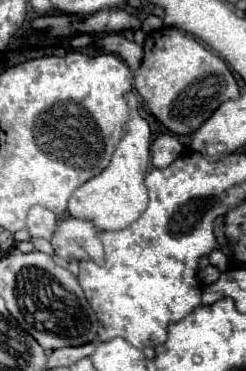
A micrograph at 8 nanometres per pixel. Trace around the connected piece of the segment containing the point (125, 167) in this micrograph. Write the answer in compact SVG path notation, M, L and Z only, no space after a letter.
M134 86L131 87L131 91L136 95L135 93L125 95L125 101L129 107L129 121L127 121L125 133L111 157L111 163L99 175L95 175L87 183L83 183L69 201L71 217L87 219L97 229L103 229L103 231L125 229L147 209L147 187L143 185L143 179L149 171L149 161L151 161L151 127L139 113L140 98Z

